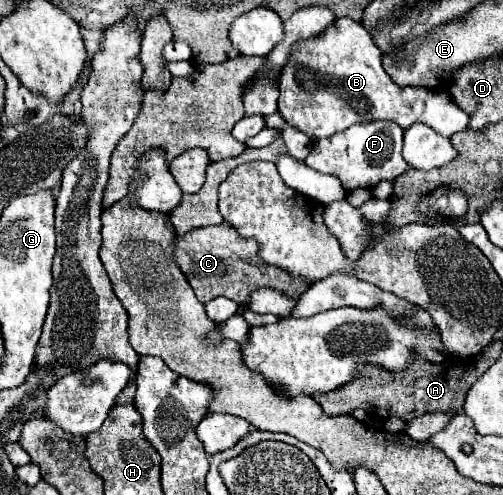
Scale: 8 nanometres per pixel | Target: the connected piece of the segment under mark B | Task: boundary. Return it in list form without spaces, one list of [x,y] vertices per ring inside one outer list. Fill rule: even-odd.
[[[336,19],[320,37],[300,41],[278,79],[278,111],[286,123],[310,139],[330,137],[360,121],[386,119],[402,129],[422,121],[440,135],[454,135],[468,127],[468,117],[452,103],[444,89],[412,89],[396,85],[382,69],[382,53],[362,23]]]

